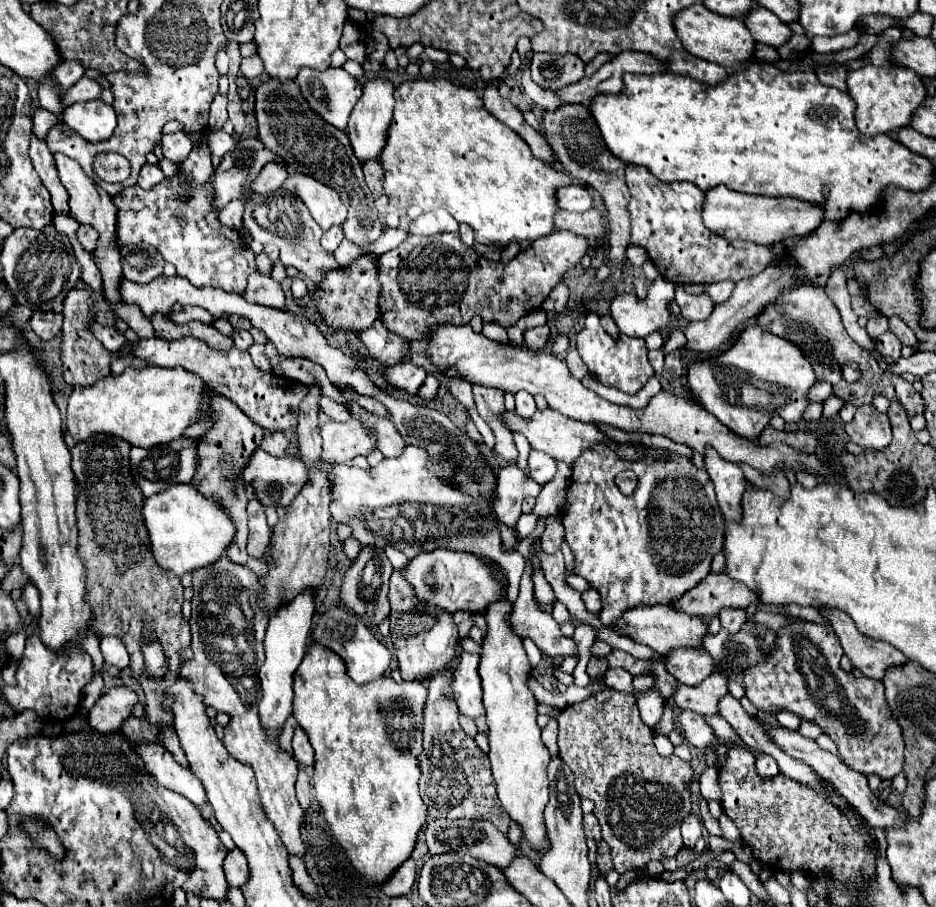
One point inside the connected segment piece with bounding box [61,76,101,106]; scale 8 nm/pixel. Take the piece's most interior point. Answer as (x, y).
(86, 89)

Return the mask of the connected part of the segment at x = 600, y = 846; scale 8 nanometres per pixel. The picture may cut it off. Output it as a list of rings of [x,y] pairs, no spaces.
[[[603,840],[597,842],[597,860],[595,860],[595,866],[597,866],[599,874],[603,874],[603,876],[613,870],[611,856],[609,856],[609,846]]]

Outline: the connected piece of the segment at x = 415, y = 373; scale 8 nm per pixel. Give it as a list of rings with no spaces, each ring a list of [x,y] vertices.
[[[401,362],[401,364],[395,364],[395,366],[385,366],[381,368],[383,372],[383,378],[387,380],[389,386],[397,388],[397,390],[403,390],[403,392],[409,392],[409,394],[417,394],[417,390],[421,388],[427,372],[411,362]]]

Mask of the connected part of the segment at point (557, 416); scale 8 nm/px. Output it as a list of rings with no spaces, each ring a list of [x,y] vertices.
[[[547,408],[547,410],[537,410],[533,414],[533,418],[525,420],[521,416],[517,416],[515,412],[505,412],[503,414],[503,420],[505,420],[505,426],[511,430],[511,432],[521,432],[533,450],[541,450],[541,452],[547,452],[549,456],[553,456],[555,460],[561,460],[565,462],[567,466],[571,466],[577,456],[581,456],[581,452],[585,452],[585,448],[593,448],[597,444],[605,444],[609,448],[613,448],[621,460],[643,460],[645,458],[645,446],[639,444],[639,442],[615,442],[611,438],[607,438],[597,426],[593,424],[585,424],[585,422],[577,422],[577,420],[571,420],[569,416],[553,410],[553,408]]]

